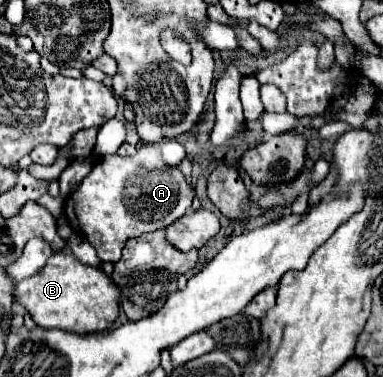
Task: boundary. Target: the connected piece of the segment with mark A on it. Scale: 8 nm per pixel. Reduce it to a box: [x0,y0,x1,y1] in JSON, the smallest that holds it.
[63,148,195,262]

